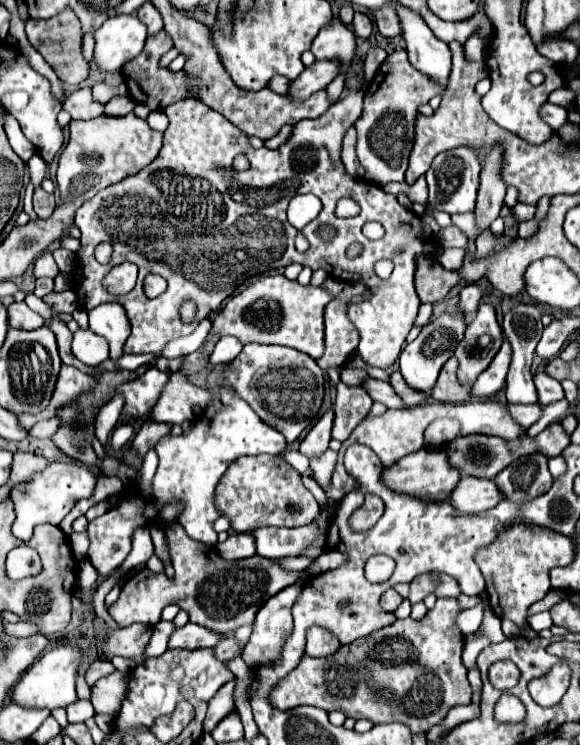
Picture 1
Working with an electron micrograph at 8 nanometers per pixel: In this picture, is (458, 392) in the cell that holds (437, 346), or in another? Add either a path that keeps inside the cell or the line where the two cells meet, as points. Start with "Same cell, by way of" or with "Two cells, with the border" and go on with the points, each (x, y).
Two cells, with the border (429, 397), (447, 360), (455, 355)

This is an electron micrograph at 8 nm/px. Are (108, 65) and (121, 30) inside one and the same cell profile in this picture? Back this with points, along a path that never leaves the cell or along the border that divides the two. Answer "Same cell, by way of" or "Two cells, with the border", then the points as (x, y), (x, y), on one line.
Same cell, by way of (109, 48)

